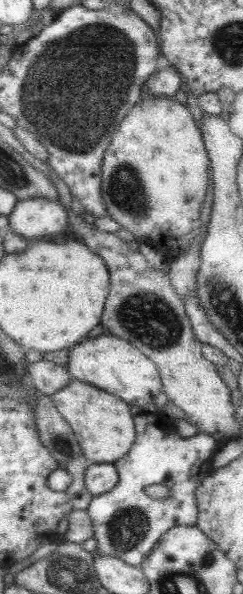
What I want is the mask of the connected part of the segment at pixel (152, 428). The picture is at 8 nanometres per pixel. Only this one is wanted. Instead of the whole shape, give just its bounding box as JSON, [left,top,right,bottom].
[85,410,218,565]

